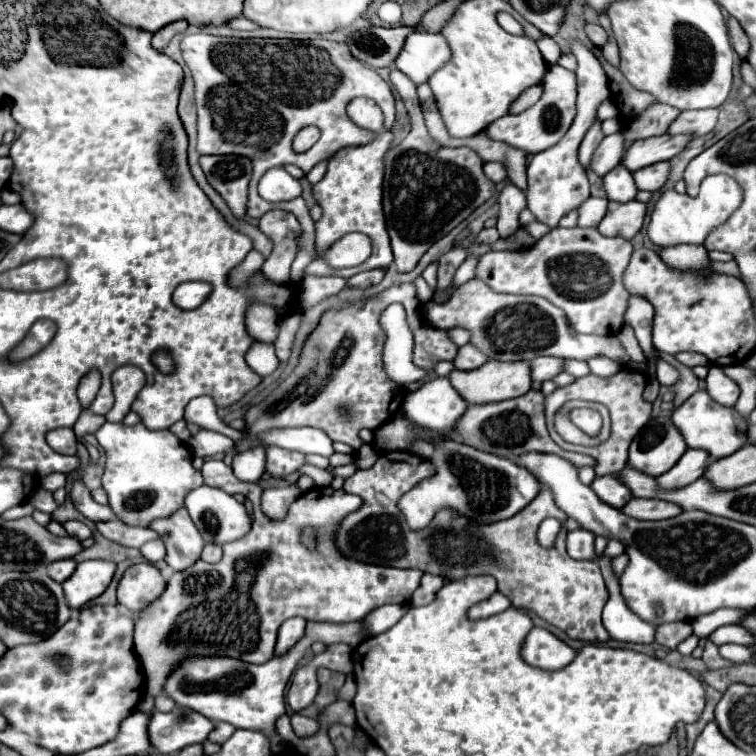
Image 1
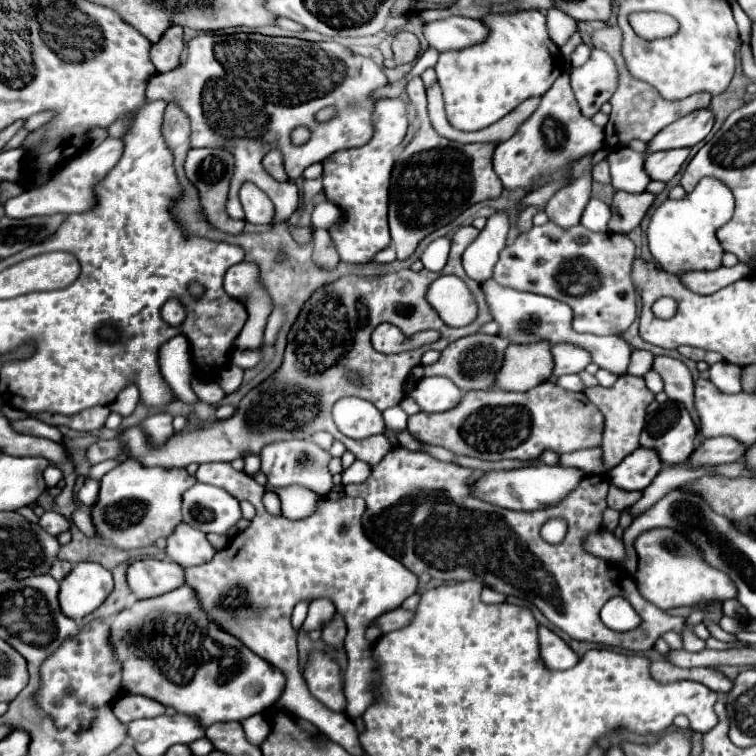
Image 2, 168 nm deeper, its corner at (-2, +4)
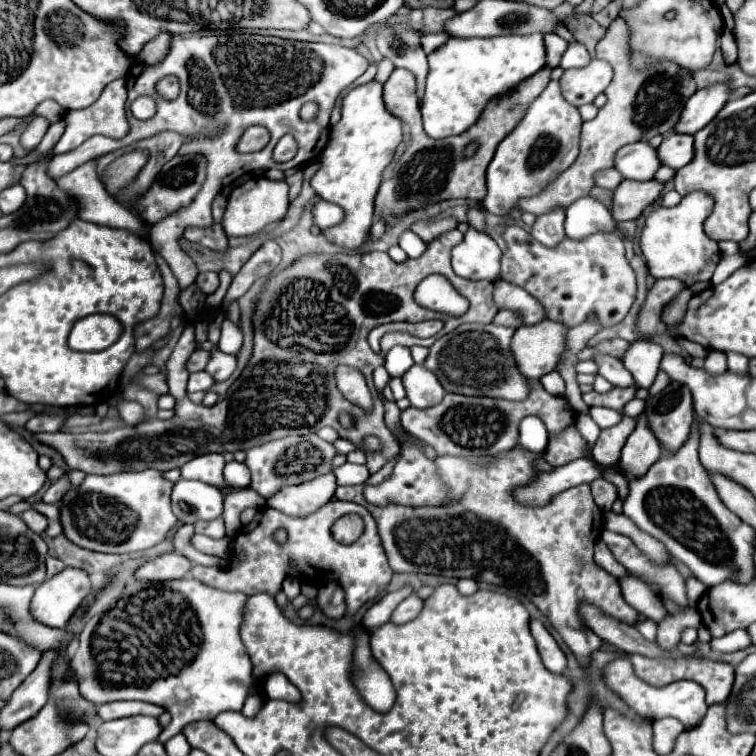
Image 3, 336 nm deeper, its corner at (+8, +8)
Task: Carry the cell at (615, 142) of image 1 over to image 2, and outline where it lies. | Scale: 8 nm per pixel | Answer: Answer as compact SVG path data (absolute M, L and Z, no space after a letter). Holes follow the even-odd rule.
M601 159L601 161L593 167L593 179L595 179L595 181L599 181L599 183L609 183L609 181L611 181L607 159Z

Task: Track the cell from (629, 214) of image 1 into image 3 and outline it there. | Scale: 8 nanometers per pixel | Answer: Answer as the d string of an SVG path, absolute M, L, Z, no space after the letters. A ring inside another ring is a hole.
M623 181L621 187L615 189L613 197L613 219L615 221L629 221L637 219L653 201L661 197L663 191L661 181Z

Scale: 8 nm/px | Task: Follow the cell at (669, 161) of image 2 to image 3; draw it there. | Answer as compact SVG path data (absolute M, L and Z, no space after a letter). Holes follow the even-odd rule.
M673 133L669 137L665 137L665 141L659 145L659 155L663 165L669 165L673 169L681 169L687 163L691 163L691 159L695 157L695 149L693 149L693 135L683 135L683 133Z

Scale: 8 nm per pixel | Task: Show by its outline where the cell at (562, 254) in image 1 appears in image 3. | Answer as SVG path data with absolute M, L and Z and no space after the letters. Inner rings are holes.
M517 225L507 227L503 237L507 241L507 251L501 257L501 279L533 295L543 305L549 319L575 327L589 313L595 313L603 327L611 327L631 309L635 301L635 273L626 259L623 239L617 233L591 235L583 239L583 243L565 239L565 243L553 251L541 247L531 233Z

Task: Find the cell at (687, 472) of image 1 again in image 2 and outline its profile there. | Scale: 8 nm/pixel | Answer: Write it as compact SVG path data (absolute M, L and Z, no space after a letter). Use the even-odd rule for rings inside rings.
M713 437L713 439L703 439L699 447L689 457L691 467L717 467L725 463L735 463L743 459L745 447L737 443L735 439L729 437Z

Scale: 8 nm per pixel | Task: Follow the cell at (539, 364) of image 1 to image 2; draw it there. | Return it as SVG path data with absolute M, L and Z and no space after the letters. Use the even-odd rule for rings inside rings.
M567 345L551 347L551 355L555 363L553 365L555 377L565 375L565 373L579 373L591 363L591 357L581 347L567 347Z

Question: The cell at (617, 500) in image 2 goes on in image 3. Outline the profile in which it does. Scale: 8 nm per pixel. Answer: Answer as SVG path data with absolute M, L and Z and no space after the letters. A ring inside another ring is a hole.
M597 479L591 483L591 495L603 511L611 511L613 501L617 499L617 487L605 479Z

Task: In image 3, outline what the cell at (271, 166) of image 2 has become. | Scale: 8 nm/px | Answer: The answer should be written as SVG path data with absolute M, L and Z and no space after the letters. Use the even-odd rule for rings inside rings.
M249 127L239 143L237 143L237 151L241 153L251 153L251 151L259 151L269 143L269 131L265 127Z

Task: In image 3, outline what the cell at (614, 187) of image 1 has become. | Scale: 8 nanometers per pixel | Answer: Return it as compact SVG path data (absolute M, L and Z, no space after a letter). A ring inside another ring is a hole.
M643 141L621 147L621 151L617 151L617 159L615 159L615 169L621 171L621 175L625 175L625 179L637 179L637 181L653 179L661 165L663 163L657 155L657 149Z

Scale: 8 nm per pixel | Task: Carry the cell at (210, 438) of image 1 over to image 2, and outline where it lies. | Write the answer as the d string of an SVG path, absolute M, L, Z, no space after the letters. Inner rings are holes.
M183 335L169 339L167 343L163 343L159 347L157 355L159 355L161 375L171 385L175 395L187 405L197 403L199 399L197 399L195 391L191 389L191 381L193 381L195 373L193 373L191 351L189 351L187 339Z

